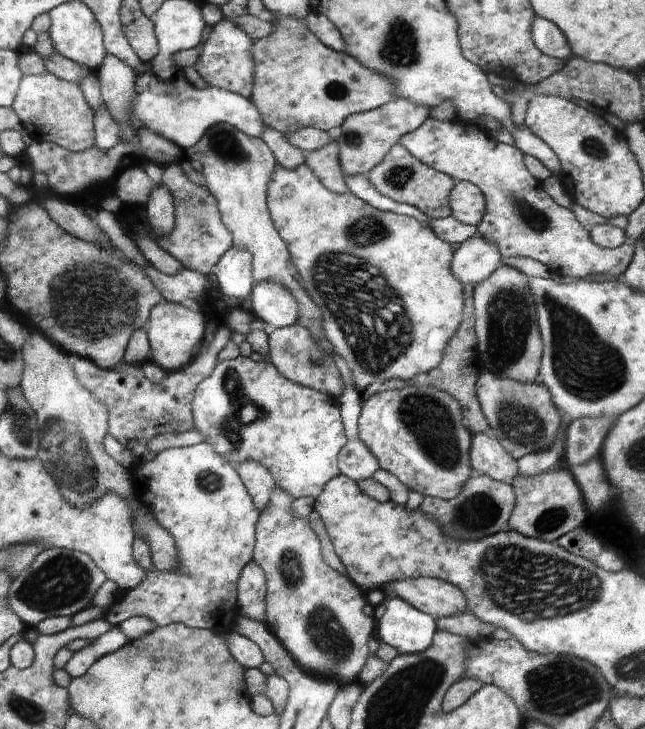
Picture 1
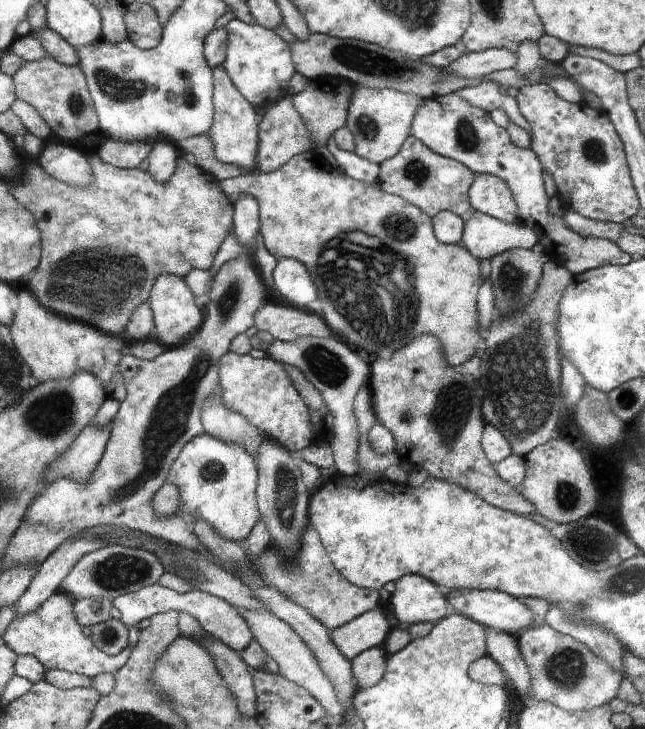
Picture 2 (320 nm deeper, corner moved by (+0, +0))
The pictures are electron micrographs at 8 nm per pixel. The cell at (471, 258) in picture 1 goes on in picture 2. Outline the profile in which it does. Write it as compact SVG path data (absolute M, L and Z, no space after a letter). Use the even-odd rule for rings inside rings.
M474 210L463 228L464 246L478 257L492 260L509 248L532 248L539 238L537 232L526 225L508 224L496 217Z

